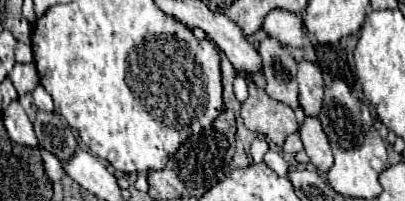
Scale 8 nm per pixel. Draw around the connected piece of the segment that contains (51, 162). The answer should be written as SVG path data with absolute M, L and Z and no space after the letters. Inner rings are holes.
M38 146L38 152L40 152L40 156L42 156L44 170L46 170L48 178L50 178L52 182L60 180L60 178L62 178L62 174L64 174L64 170L62 170L62 162L60 162L60 160L58 160L54 154L50 154L48 150L44 150L42 146Z

